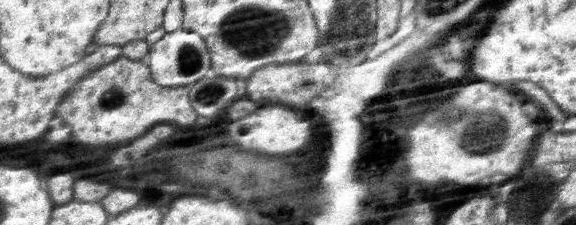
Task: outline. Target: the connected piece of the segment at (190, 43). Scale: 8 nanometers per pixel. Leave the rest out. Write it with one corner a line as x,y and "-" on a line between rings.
181,27
171,33
165,32
161,39
150,45
149,53
139,61
149,65
153,78
163,87
189,87
199,79
209,77
209,54
209,46
202,35

